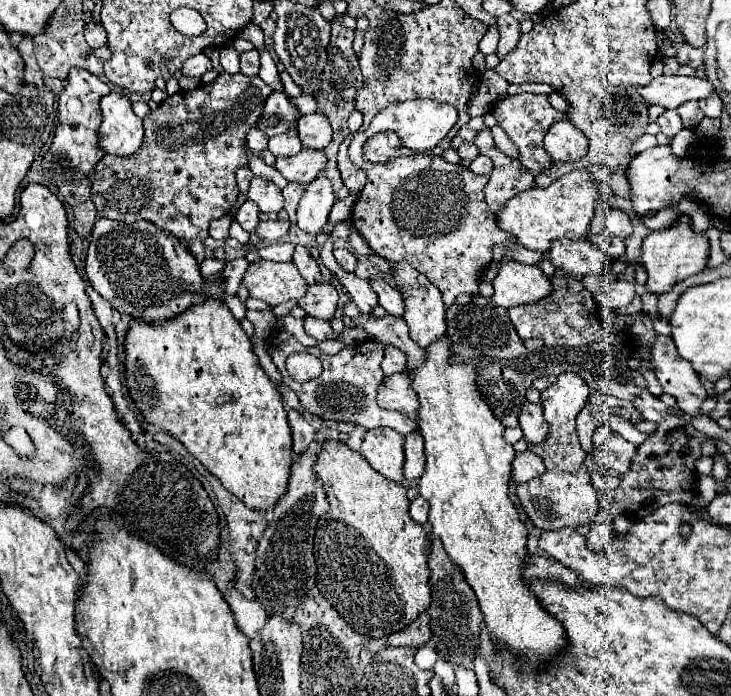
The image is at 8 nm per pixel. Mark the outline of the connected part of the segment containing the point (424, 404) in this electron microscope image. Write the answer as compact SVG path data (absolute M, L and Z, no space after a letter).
M441 336L437 342L433 342L427 350L427 358L417 368L405 368L403 374L411 380L411 386L417 392L419 398L419 430L425 438L425 472L419 480L419 494L429 500L429 524L431 534L443 542L443 548L451 556L451 560L459 566L461 572L465 572L465 578L473 592L477 594L477 600L481 604L481 612L487 622L487 630L491 634L491 640L507 644L517 656L523 672L535 670L549 660L555 658L555 654L565 652L565 632L563 626L559 626L559 620L555 620L551 614L543 610L539 600L529 592L529 588L523 584L523 568L527 564L529 552L525 548L527 544L527 528L519 520L517 510L513 508L509 500L509 480L511 480L511 462L515 456L515 450L509 442L503 438L505 426L495 418L493 410L483 400L479 388L477 388L477 372L471 368L471 364L455 362L451 340L447 336Z

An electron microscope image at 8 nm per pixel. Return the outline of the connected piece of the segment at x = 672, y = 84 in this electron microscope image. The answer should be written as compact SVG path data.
M659 76L637 92L647 106L657 104L667 110L677 108L687 100L697 100L697 96L713 94L715 88L697 76Z

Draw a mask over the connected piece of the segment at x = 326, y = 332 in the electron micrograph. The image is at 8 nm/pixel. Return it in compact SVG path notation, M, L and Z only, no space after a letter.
M307 316L305 318L305 332L309 336L313 336L315 340L319 340L319 342L321 340L337 340L337 334L333 332L329 320L319 320L319 318Z

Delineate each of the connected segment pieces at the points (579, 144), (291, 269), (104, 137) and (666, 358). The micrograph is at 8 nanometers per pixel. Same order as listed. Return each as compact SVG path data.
M561 118L549 128L543 148L551 160L567 162L581 158L587 152L587 138L571 124L569 118Z
M259 260L249 264L243 284L249 288L251 298L259 298L269 306L277 306L287 300L299 300L307 290L307 282L293 262Z
M121 92L101 98L101 126L97 148L105 154L131 156L143 144L143 124L131 108L131 100Z
M657 334L655 342L651 344L649 362L659 384L663 386L663 392L675 396L679 410L689 416L697 416L699 406L707 398L707 392L699 376L695 376L691 364L687 364L687 360L679 358L679 354L675 352L671 336Z

